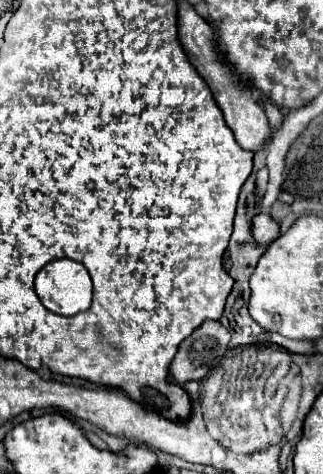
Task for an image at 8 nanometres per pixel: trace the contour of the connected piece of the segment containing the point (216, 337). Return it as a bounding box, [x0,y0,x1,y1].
[169,321,231,385]

